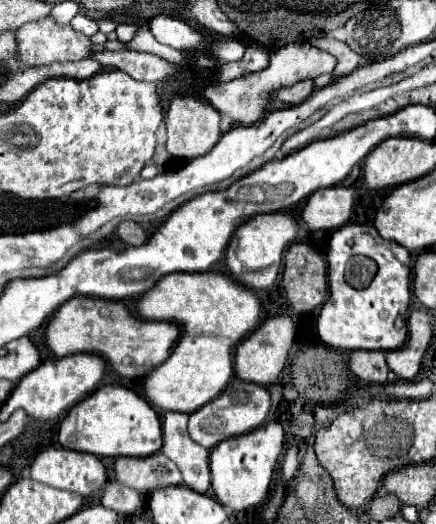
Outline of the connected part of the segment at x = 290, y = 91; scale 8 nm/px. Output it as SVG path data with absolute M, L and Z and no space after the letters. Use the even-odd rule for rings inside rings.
M300 81L298 85L292 85L282 93L284 101L280 101L280 103L286 103L286 105L302 103L312 91L314 91L314 81Z

